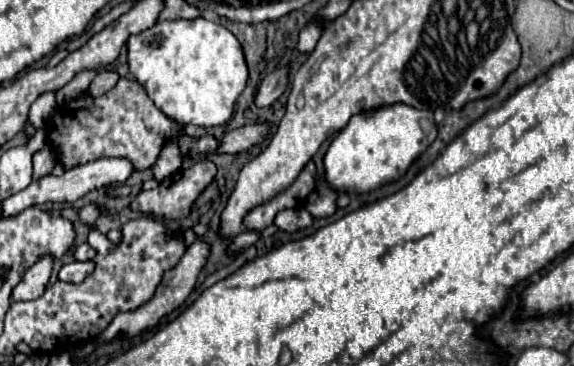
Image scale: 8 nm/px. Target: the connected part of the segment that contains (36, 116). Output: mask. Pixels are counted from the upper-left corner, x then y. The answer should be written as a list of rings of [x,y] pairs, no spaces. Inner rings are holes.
[[[44,93],[40,95],[32,107],[30,107],[30,115],[28,115],[28,123],[36,125],[36,129],[44,127],[44,117],[48,117],[48,113],[52,113],[52,109],[56,109],[56,99],[54,93]]]

